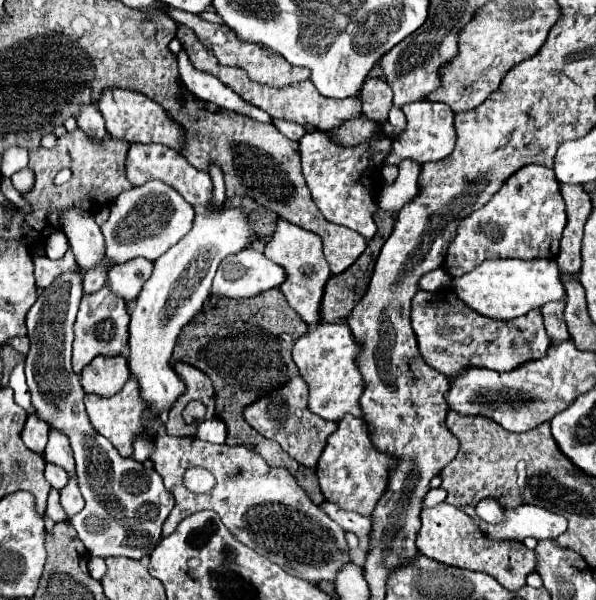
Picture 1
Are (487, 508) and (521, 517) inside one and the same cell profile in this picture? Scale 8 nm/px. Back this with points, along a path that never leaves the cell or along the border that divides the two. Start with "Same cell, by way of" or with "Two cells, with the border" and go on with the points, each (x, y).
Two cells, with the border (475, 506), (477, 516), (480, 519), (482, 519), (482, 521), (492, 524), (497, 524), (503, 521), (504, 510)

